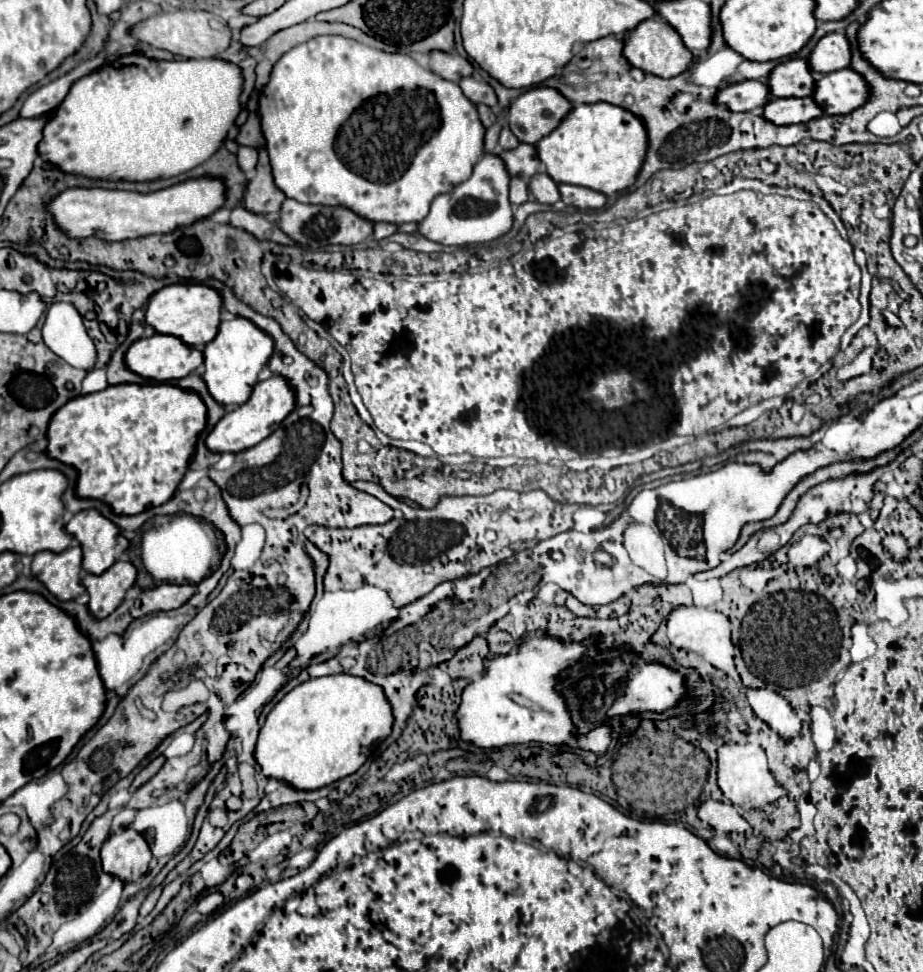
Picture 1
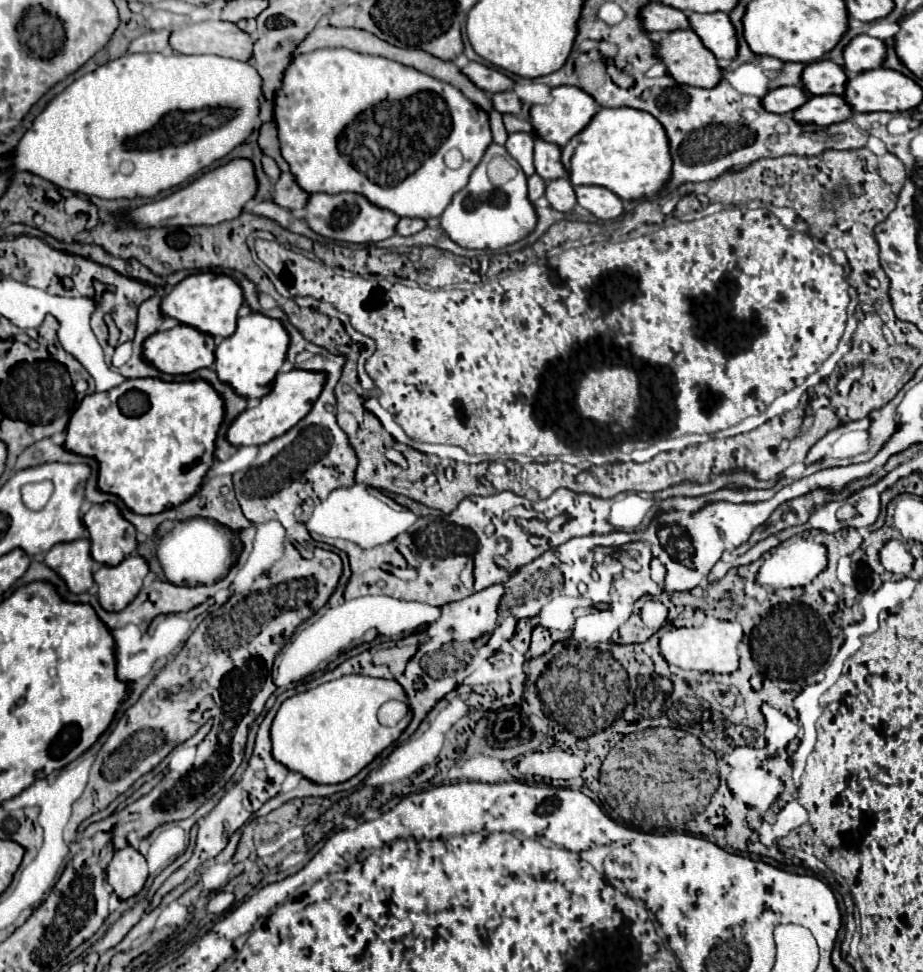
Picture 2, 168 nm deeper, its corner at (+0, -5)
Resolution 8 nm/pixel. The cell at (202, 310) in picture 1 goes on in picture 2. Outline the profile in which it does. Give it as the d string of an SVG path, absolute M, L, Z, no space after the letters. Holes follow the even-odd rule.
M199 272L191 274L181 280L161 304L165 316L177 318L181 324L189 324L201 332L211 336L231 336L237 328L237 312L243 306L243 290L241 286L227 274L213 274L213 272Z

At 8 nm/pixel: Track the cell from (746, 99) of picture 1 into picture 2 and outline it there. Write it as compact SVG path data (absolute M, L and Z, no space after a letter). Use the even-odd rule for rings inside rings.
M781 86L781 88L771 90L763 98L763 108L767 108L767 112L787 114L787 112L795 112L797 108L801 108L807 100L809 100L809 92L805 88L801 88L801 86Z

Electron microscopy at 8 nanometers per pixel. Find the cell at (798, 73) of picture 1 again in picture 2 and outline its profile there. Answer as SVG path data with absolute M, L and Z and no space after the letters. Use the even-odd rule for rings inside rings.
M819 60L807 64L803 70L803 86L809 94L843 94L847 84L847 72L843 66L831 60Z

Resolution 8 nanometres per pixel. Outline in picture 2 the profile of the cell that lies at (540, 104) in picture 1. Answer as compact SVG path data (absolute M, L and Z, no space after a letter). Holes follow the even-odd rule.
M557 86L553 88L551 94L553 94L553 100L549 104L537 104L531 108L531 120L537 134L543 140L565 146L575 134L579 134L591 122L591 118L597 112L597 102L593 100L593 96L589 96L577 86Z

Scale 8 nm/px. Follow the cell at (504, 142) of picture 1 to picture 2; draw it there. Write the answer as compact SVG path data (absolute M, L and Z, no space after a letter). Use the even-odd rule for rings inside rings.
M515 132L509 134L509 140L505 144L507 152L521 164L523 172L527 176L535 174L535 166L533 166L533 136L527 132Z

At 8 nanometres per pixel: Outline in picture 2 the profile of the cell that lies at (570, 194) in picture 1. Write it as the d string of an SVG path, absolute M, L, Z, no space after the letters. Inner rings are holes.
M575 186L577 202L601 220L615 220L623 212L623 200L603 186Z

